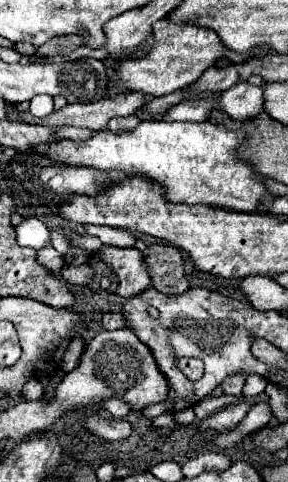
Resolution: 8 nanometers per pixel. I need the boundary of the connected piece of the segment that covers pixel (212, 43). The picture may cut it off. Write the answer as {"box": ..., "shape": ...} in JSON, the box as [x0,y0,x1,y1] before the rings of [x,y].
{"box":[107,16,229,98],"shape":[[[169,16],[153,24],[153,34],[155,48],[137,60],[123,60],[121,68],[117,70],[117,82],[109,82],[107,96],[113,96],[123,90],[137,90],[147,94],[149,98],[171,94],[193,84],[207,68],[215,64],[215,60],[223,58],[229,50],[215,30],[203,28],[195,22],[177,22]]]}

